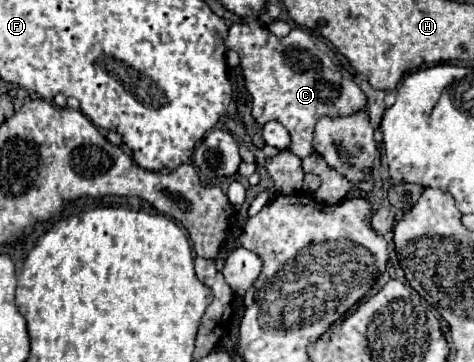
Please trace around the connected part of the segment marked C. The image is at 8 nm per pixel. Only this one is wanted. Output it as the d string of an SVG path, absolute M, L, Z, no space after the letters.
M248 20L248 22L238 22L232 24L228 30L226 46L240 56L240 66L246 82L246 90L252 96L252 116L258 124L264 124L268 120L278 120L292 136L290 150L306 158L312 154L312 132L314 124L322 114L330 116L340 116L348 112L356 112L360 108L366 108L366 96L364 92L354 84L352 74L346 70L334 66L330 58L330 48L324 44L324 40L310 30L304 28L294 28L286 38L276 38L270 34L264 26L258 24L258 20Z

